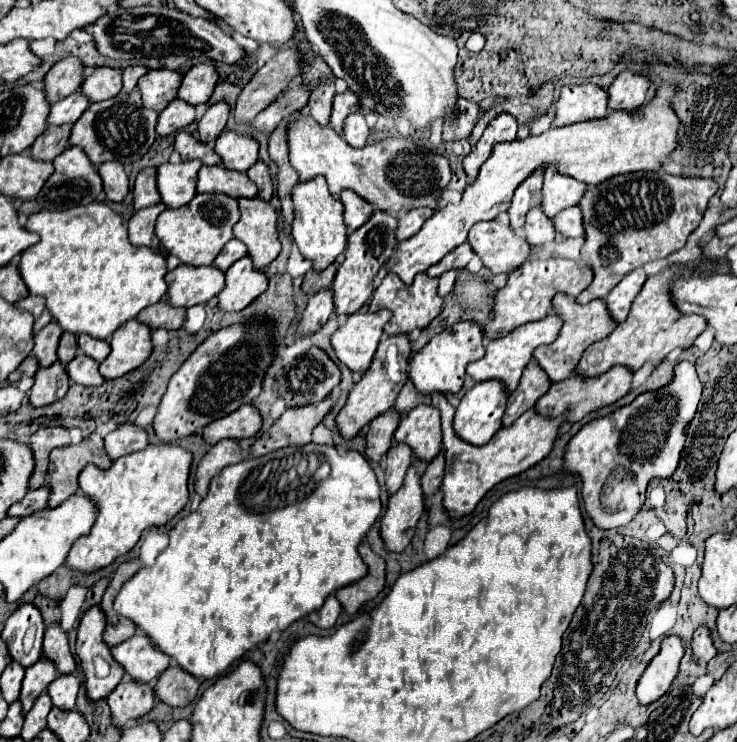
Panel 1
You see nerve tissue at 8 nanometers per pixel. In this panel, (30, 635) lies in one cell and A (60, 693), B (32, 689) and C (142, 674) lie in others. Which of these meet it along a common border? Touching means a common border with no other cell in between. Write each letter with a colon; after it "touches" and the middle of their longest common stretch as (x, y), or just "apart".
A: apart
B: touches (33, 663)
C: apart

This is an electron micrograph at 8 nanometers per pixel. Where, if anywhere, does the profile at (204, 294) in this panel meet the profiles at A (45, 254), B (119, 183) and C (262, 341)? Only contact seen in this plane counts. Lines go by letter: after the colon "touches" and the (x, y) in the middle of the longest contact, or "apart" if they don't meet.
A: touches (166, 284)
B: apart
C: apart

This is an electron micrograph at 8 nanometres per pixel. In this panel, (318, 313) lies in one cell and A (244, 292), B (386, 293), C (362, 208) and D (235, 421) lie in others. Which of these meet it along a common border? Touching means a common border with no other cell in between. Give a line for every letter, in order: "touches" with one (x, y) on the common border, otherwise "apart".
A: apart
B: apart
C: apart
D: apart

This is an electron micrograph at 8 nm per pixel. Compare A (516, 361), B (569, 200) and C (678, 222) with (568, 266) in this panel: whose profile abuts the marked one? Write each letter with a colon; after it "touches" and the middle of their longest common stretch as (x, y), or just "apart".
A: touches (521, 325)
B: apart
C: touches (591, 280)

